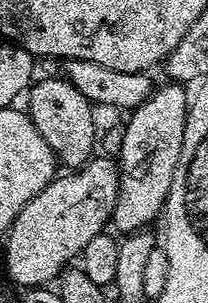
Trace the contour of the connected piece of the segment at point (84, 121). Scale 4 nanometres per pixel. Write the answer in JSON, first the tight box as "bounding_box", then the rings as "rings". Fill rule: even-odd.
{"bounding_box":[25,77,95,169],"rings":[[[66,77],[32,82],[26,92],[25,110],[30,115],[37,133],[55,150],[56,160],[64,168],[78,169],[92,158],[95,147],[95,115],[93,104],[82,96]]]}

